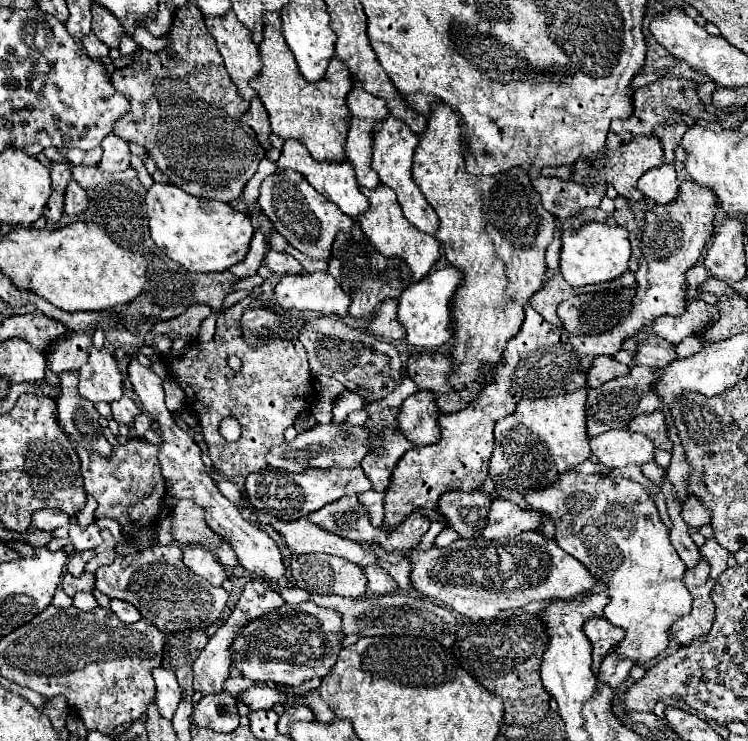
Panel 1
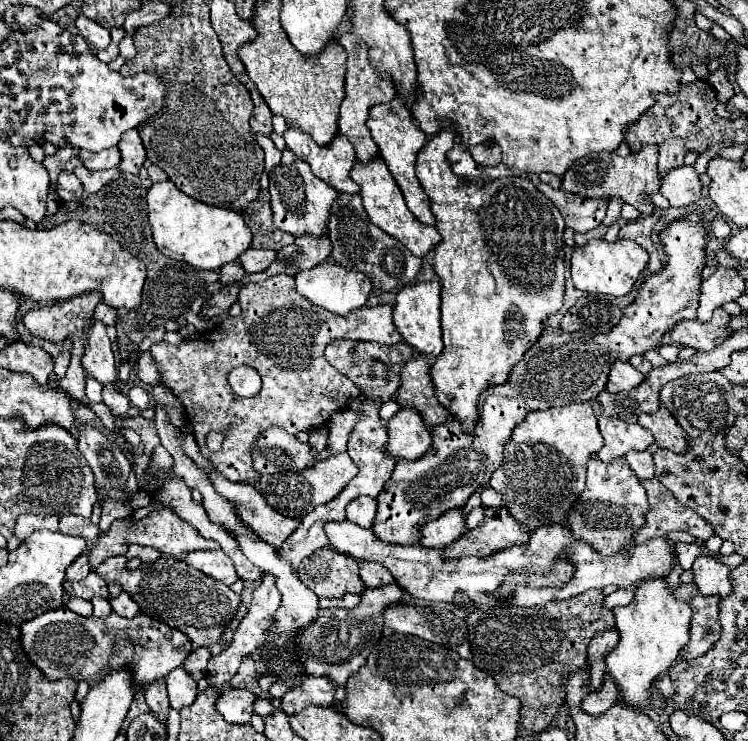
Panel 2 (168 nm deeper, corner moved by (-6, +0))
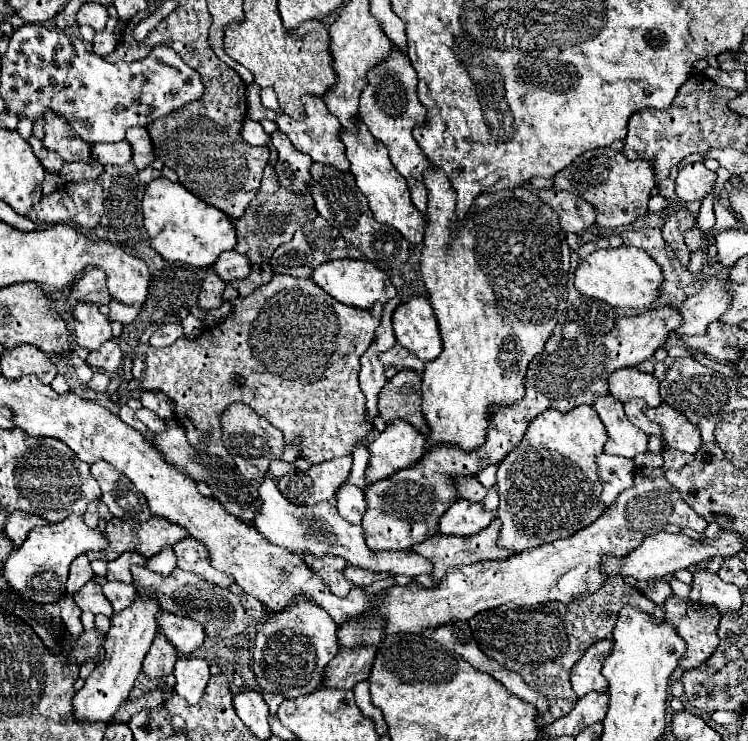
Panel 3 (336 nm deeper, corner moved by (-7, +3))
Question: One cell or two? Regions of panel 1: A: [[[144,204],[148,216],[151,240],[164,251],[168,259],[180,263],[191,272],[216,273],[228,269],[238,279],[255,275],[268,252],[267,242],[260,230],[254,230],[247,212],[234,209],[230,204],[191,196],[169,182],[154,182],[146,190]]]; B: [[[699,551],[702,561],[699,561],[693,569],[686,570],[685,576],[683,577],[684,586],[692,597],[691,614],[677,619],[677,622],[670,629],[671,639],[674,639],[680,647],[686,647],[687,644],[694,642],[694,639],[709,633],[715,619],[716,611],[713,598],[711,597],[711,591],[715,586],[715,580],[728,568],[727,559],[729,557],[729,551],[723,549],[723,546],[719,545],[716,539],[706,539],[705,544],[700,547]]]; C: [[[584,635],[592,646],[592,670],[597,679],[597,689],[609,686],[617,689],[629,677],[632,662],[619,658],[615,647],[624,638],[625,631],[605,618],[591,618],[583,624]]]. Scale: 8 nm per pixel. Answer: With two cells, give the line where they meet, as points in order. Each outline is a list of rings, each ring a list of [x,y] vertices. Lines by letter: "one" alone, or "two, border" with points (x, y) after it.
A: two, border (255, 231), (248, 242), (245, 256), (228, 270)
B: two, border (702, 560), (709, 567), (708, 575), (714, 581)
C: two, border (613, 651), (601, 661), (597, 675)

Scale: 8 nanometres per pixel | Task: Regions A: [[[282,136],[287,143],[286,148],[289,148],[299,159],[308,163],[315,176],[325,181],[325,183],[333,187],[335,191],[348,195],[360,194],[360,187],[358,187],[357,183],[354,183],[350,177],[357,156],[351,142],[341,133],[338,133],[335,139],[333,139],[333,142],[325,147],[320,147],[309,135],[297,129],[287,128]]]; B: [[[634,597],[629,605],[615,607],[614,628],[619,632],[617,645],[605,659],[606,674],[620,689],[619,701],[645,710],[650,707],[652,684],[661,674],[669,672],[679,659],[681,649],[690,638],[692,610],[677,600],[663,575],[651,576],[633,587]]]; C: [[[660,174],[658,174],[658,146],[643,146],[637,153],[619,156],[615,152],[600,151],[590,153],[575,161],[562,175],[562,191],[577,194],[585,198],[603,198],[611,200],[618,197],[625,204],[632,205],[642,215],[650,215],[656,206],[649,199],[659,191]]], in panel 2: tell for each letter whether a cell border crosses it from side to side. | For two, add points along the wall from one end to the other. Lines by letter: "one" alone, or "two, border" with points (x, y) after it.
A: one
B: one
C: one

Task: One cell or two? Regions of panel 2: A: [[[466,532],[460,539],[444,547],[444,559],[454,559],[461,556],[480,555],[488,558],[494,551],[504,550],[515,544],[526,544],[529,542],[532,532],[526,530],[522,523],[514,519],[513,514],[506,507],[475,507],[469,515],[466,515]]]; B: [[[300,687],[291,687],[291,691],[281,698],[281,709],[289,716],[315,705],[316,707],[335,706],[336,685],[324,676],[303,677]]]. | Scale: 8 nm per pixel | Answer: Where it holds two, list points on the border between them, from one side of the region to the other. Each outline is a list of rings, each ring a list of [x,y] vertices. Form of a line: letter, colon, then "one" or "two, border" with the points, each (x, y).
A: two, border (484, 508), (480, 521), (466, 532)
B: one

